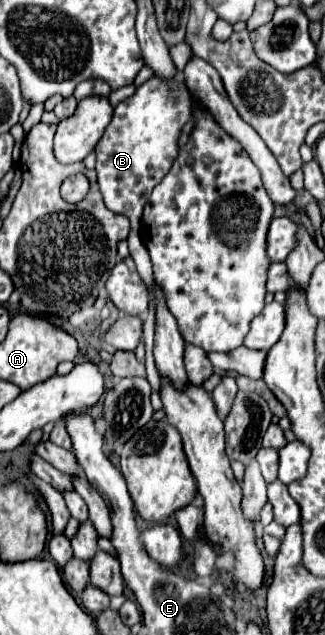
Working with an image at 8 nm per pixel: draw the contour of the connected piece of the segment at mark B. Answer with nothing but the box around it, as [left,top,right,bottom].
[95,77,191,394]

